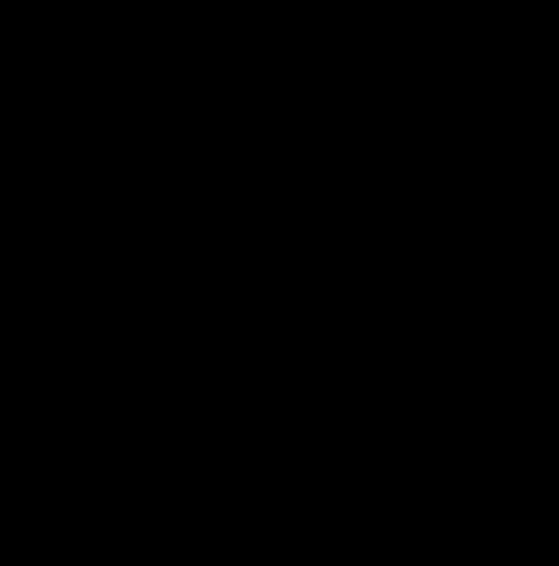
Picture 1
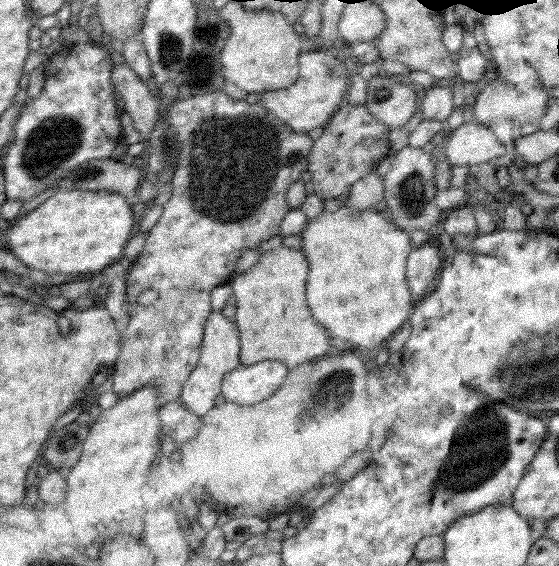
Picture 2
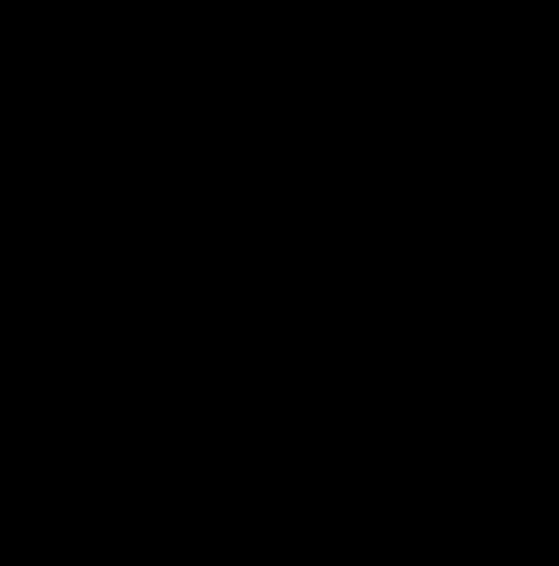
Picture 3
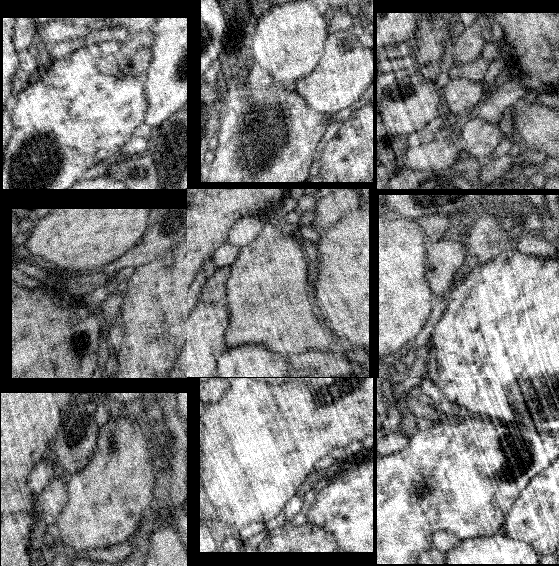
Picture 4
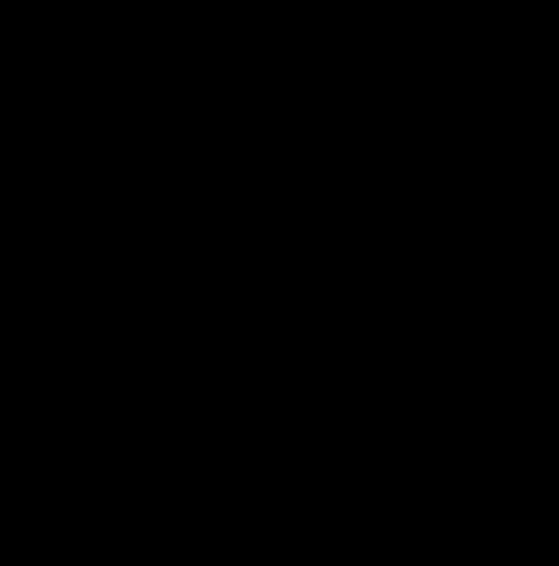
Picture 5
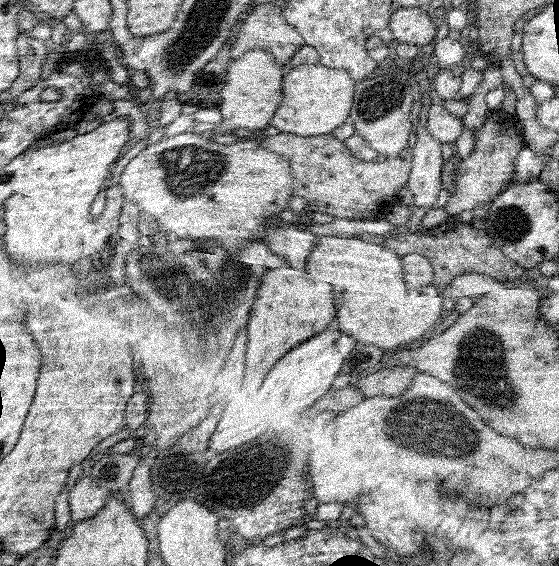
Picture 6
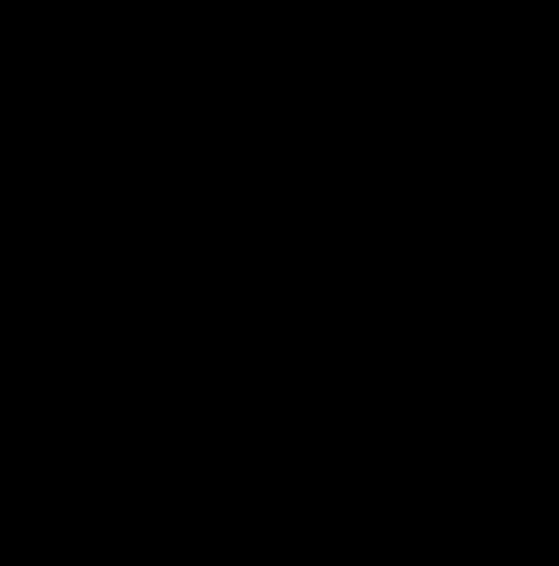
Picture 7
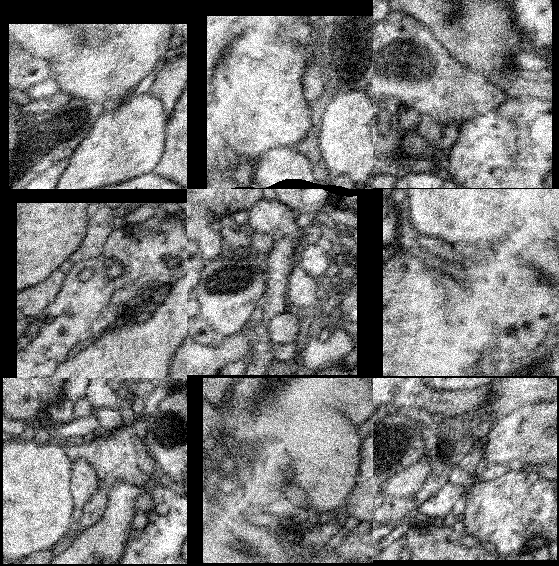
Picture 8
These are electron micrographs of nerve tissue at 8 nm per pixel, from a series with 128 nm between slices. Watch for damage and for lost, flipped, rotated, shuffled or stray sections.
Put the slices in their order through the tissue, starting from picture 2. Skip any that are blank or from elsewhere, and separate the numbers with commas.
2, 4, 8, 6

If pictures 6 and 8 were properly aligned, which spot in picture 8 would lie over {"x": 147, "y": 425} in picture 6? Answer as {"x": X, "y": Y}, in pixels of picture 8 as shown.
{"x": 495, "y": 348}

